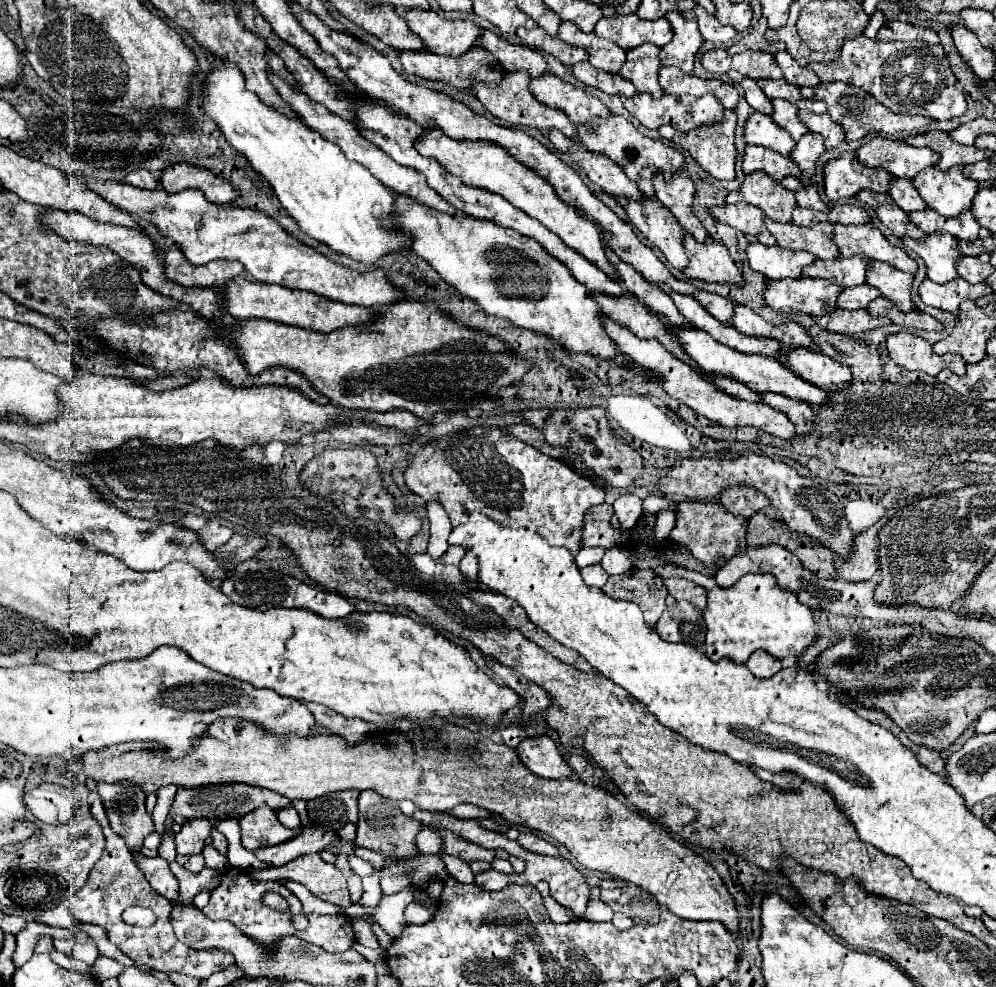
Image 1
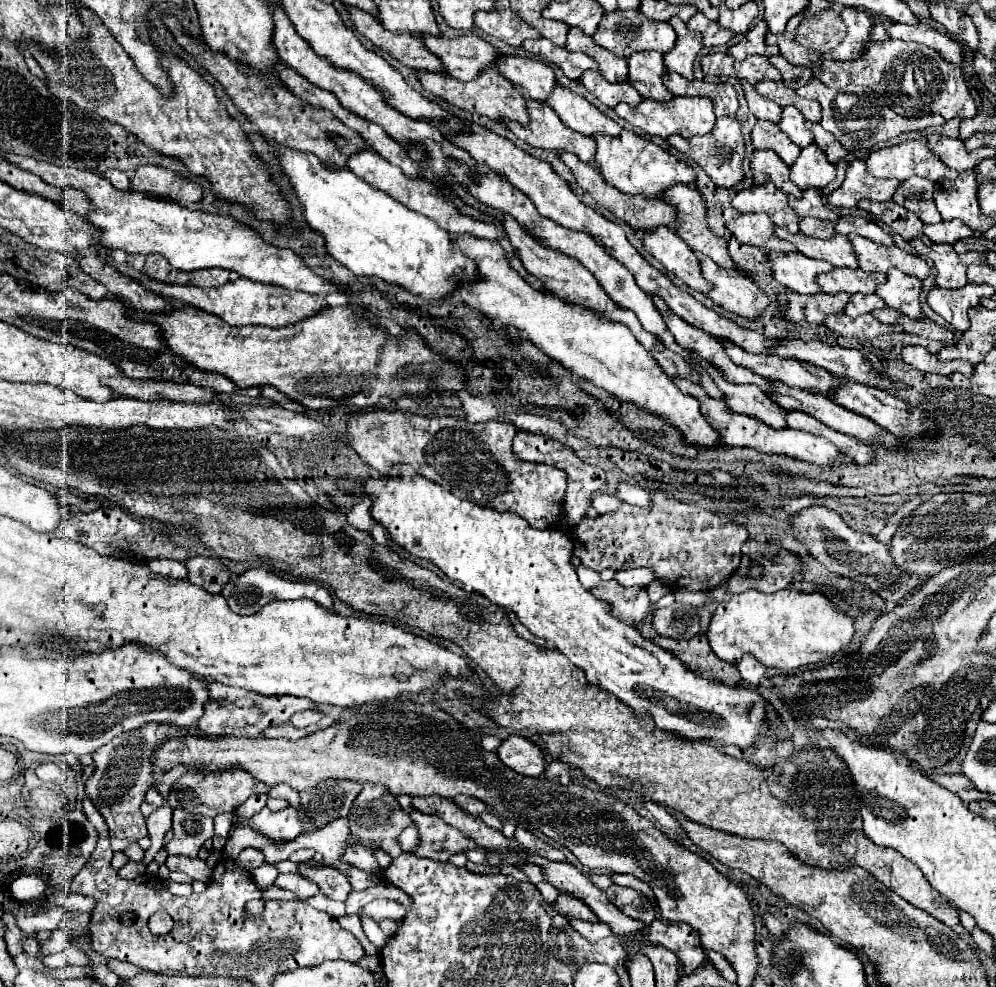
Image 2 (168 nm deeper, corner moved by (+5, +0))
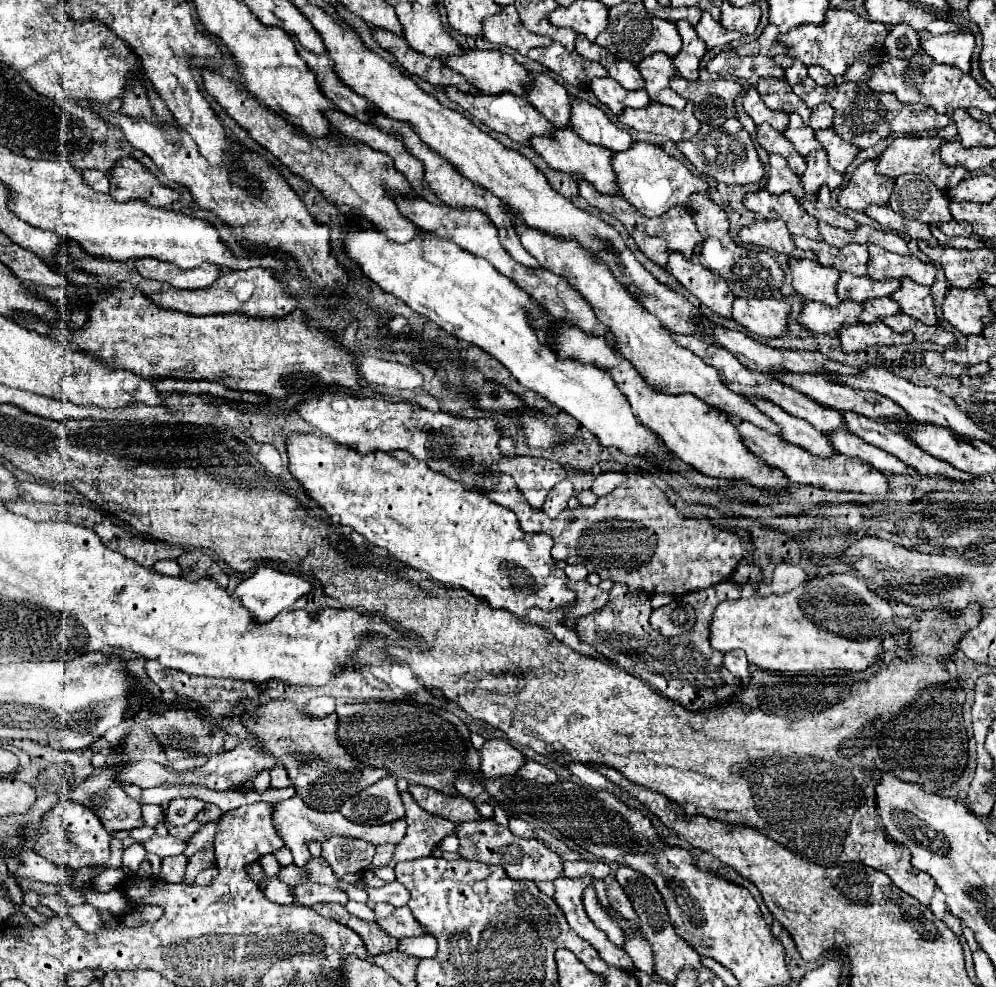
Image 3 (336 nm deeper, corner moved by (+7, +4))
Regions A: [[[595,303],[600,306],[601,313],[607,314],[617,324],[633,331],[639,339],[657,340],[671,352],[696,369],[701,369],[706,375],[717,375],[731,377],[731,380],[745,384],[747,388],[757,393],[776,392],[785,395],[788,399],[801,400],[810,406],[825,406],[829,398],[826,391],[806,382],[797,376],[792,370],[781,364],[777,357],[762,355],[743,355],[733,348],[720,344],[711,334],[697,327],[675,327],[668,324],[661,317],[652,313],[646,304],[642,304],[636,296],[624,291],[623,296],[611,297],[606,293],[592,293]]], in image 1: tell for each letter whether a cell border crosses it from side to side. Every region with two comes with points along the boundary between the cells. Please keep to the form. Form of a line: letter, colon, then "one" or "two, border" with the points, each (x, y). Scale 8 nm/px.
A: two, border (665, 322), (664, 328), (676, 339), (698, 368)

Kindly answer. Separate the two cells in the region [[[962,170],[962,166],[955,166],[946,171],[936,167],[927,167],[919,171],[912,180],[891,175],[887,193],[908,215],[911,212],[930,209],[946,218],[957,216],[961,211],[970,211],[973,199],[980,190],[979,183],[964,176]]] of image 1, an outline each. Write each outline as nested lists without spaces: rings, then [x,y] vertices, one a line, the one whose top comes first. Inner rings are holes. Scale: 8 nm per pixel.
[[[962,166],[942,171],[936,167],[927,167],[912,178],[926,209],[940,216],[950,218],[961,211],[970,211],[973,199],[977,195],[979,183],[964,176]]]
[[[892,176],[887,189],[890,198],[904,210],[906,214],[926,209],[925,201],[917,192],[912,180]]]

